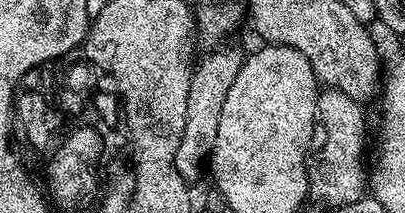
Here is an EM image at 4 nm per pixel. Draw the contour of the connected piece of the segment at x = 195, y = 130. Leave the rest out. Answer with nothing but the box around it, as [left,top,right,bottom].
[175,42,247,182]

